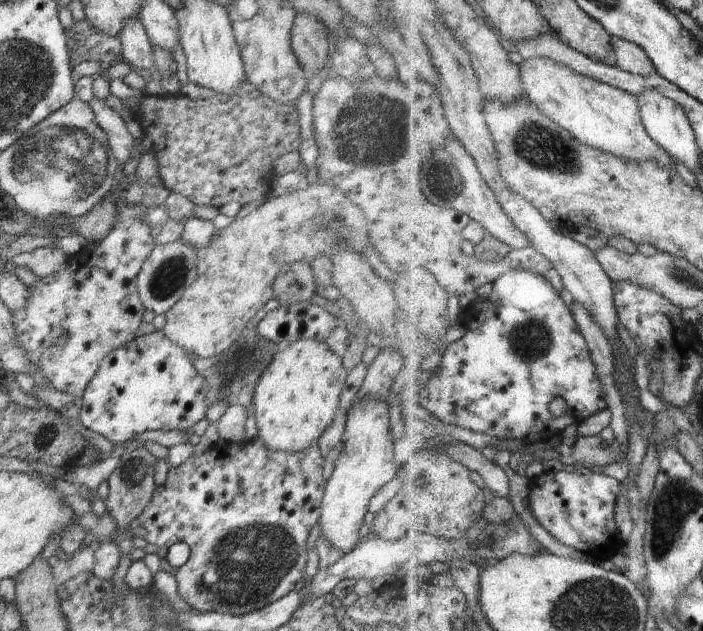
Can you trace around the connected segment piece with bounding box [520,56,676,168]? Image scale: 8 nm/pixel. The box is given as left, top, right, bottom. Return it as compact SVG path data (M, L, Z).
M538 56L538 58L530 58L520 65L522 70L522 80L524 80L524 88L526 94L534 101L546 116L552 118L560 126L563 126L572 132L582 144L590 144L592 147L600 148L604 152L610 152L614 156L628 160L660 160L660 164L675 168L676 162L672 160L670 153L652 138L648 132L647 125L644 124L643 110L639 104L639 96L626 92L624 89L612 86L612 84L604 83L596 80L592 76L584 76L583 73L569 67L568 64L560 63L552 58Z

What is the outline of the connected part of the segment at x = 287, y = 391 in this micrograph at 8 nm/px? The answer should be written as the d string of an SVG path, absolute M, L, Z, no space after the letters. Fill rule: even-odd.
M300 339L276 352L253 393L258 439L273 452L298 453L313 446L339 413L340 391L348 372L326 341Z

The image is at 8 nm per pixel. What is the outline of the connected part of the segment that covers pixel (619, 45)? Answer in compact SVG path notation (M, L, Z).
M613 36L613 41L616 50L614 63L620 68L635 75L649 75L656 69L653 66L653 58L641 44L616 36Z

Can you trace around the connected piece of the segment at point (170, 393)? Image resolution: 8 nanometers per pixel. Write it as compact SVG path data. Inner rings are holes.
M161 330L136 336L132 342L116 348L100 362L100 368L83 392L79 421L86 428L102 434L111 444L138 441L144 432L187 430L205 417L208 405L206 400L208 384L206 377L198 373L193 362L183 348L168 340Z

